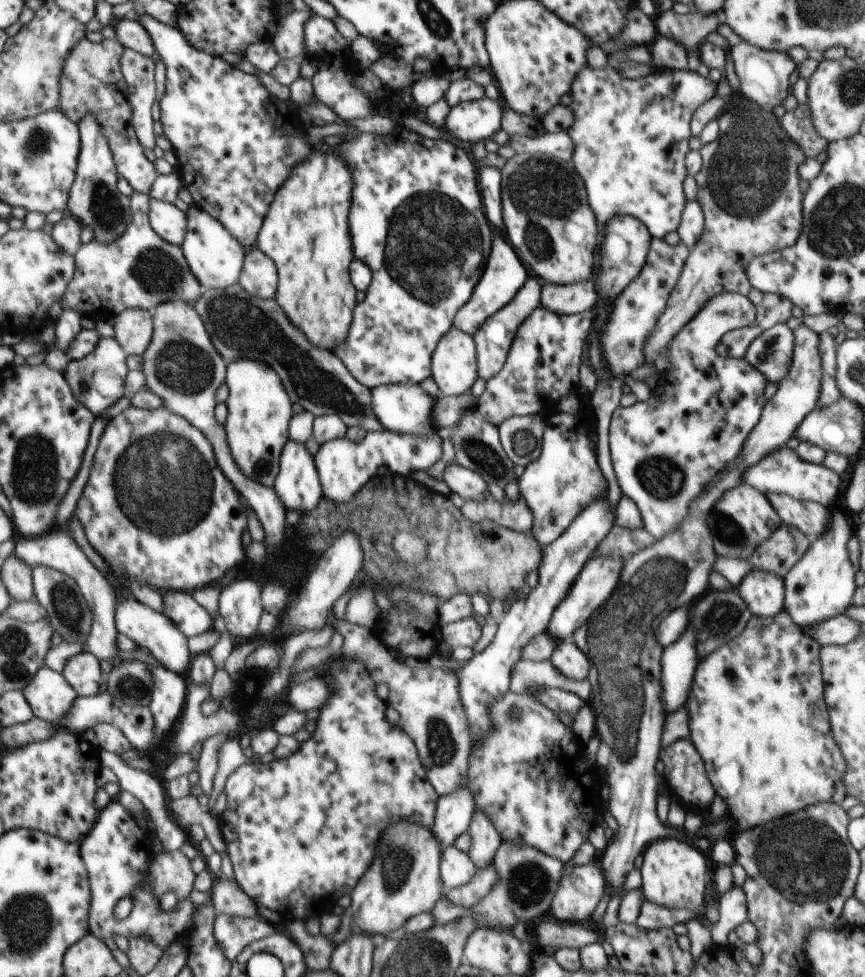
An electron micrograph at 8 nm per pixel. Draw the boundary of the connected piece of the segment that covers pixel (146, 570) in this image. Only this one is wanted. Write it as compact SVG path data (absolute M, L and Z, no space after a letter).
M132 406L108 421L94 455L92 472L90 472L74 512L78 520L80 520L80 524L84 526L84 532L86 532L86 538L88 538L90 546L108 564L111 575L116 574L118 576L118 572L122 570L126 580L148 584L160 592L169 589L192 593L194 590L204 588L212 584L212 582L224 578L230 570L237 570L238 565L244 562L246 552L248 552L244 547L244 534L248 534L249 530L248 515L246 506L240 500L238 490L222 474L222 470L218 468L214 452L212 452L212 446L208 444L204 434L198 428L194 428L185 418L171 413L166 408L144 410L143 408Z

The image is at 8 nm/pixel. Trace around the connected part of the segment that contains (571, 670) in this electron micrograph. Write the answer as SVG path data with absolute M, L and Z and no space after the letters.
M572 639L560 643L549 660L562 676L570 680L584 680L589 675L589 658Z

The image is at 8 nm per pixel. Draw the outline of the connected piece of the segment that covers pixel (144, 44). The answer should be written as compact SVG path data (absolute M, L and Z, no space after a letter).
M120 18L115 26L116 38L123 44L124 48L129 48L134 52L139 52L151 57L155 51L154 39L147 30L135 18Z

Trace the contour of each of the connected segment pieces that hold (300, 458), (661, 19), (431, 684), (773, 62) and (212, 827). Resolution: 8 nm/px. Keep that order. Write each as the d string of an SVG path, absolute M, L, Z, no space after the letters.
M288 439L279 460L279 473L273 489L284 510L299 511L302 516L318 508L323 492L314 456L304 444Z
M668 10L668 12L657 11L654 20L658 35L668 38L668 40L678 42L680 46L684 46L686 52L700 48L700 45L705 40L706 36L708 36L710 32L716 32L718 26L725 23L722 10L719 12L712 12L712 14L702 14L702 12L690 10L687 14L683 15L676 13L673 10Z
M333 612L328 614L328 623L335 625L344 638L342 657L362 662L376 685L388 686L390 694L386 700L387 705L400 714L397 726L416 744L420 762L426 768L426 776L439 796L446 796L467 784L472 739L456 674L452 670L433 669L427 664L417 669L404 663L399 664L397 655L390 651L371 629L342 620L338 622Z
M744 41L731 46L729 53L732 56L734 70L740 78L740 92L744 94L745 100L754 101L761 107L771 110L788 98L788 94L791 92L789 78L796 69L797 63L787 53L767 51Z
M194 790L182 798L168 800L168 809L172 818L174 818L174 822L178 822L186 830L192 824L200 824L204 828L206 838L212 844L212 848L222 854L227 850L227 844L218 818L213 818L208 812L208 807L202 806L196 797L197 792Z

